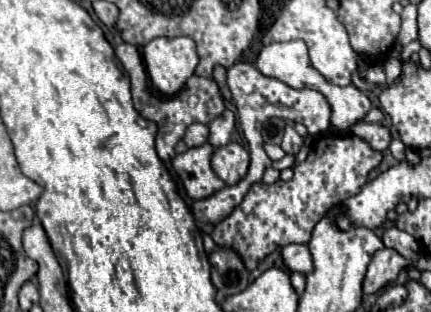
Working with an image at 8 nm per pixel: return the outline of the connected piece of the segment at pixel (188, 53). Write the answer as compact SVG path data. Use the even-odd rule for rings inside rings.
M190 36L154 38L142 54L152 84L166 96L178 94L198 66L196 44Z

